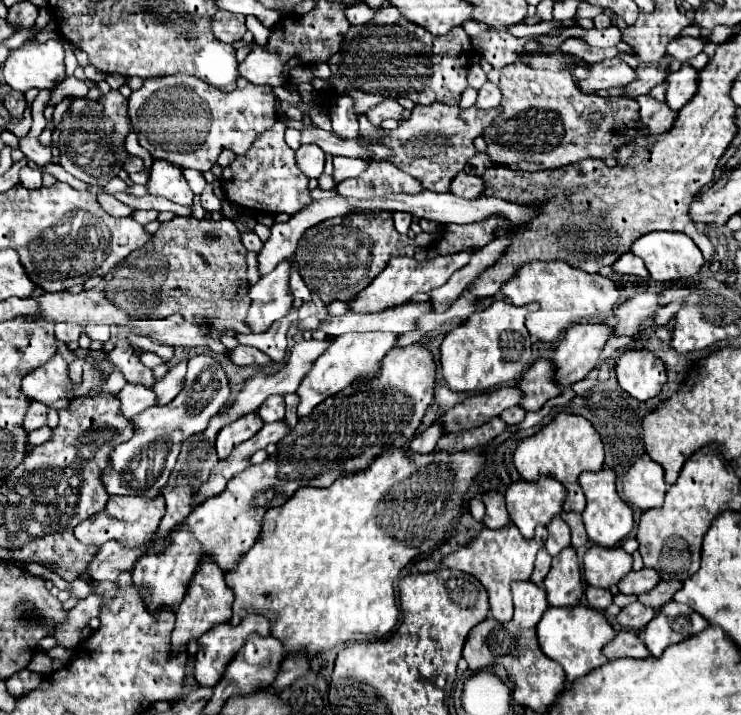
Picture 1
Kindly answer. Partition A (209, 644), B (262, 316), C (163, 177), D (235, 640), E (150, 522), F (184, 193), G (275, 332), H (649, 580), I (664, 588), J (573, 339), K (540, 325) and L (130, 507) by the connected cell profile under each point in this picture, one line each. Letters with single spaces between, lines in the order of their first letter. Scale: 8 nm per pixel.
A D
B
C F
E L
G
H
I
J
K

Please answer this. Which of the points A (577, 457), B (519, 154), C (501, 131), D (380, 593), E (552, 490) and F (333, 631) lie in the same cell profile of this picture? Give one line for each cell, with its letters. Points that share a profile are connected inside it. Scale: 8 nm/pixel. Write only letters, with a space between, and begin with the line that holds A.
A
B C
D F
E

